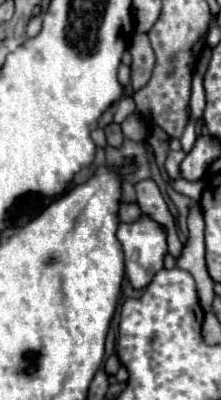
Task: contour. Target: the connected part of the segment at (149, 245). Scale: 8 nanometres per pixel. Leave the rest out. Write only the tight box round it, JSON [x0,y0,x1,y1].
[117,215,167,289]

